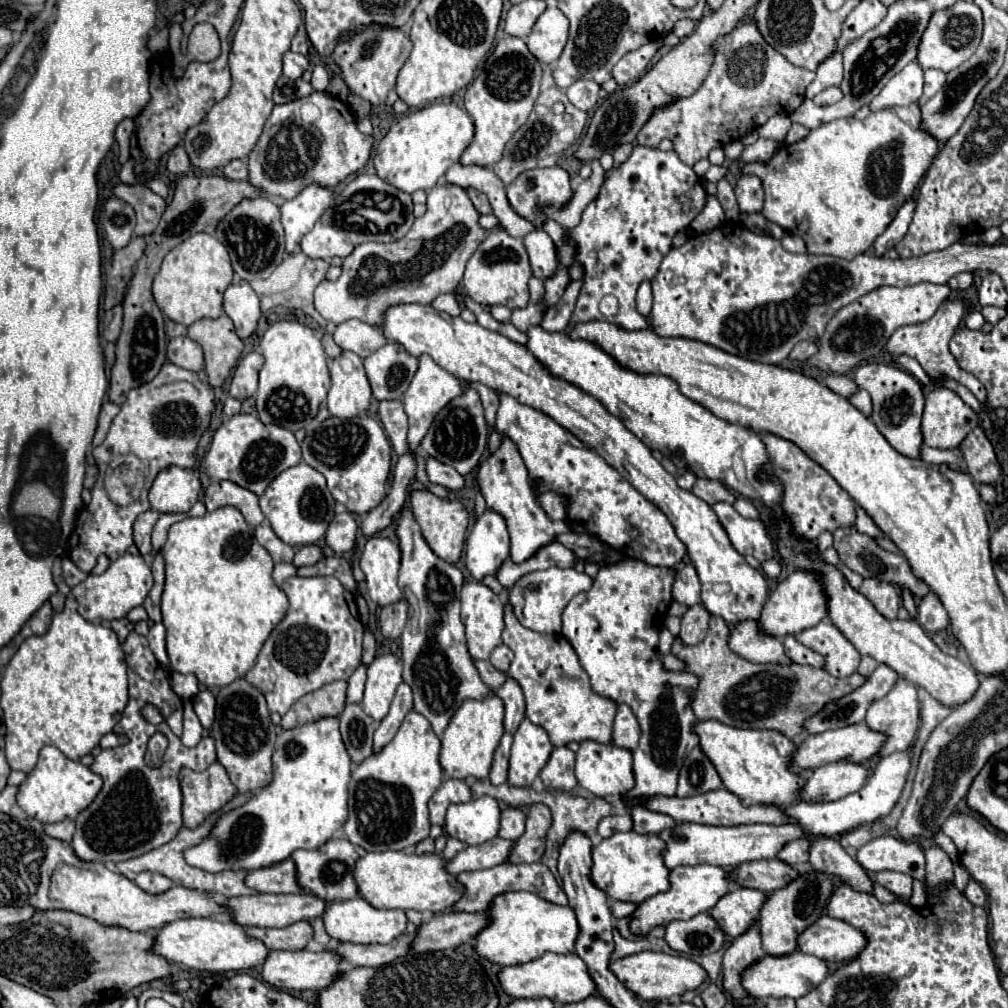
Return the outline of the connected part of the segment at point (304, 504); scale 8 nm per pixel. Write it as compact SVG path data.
M300 461L296 467L280 473L260 497L260 509L268 519L274 533L292 547L312 545L320 541L334 517L334 499L326 487L326 479L312 469L308 463Z

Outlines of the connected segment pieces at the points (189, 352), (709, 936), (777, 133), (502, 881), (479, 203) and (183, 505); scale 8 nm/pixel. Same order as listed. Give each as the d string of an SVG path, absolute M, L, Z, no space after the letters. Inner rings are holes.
M190 337L170 339L168 347L166 347L166 355L168 355L170 363L190 369L190 371L200 371L204 367L202 347L196 341L192 341Z
M698 913L688 921L672 921L666 925L666 943L686 955L710 955L718 951L726 935L710 913Z
M776 115L776 117L770 117L764 125L760 125L760 129L756 129L758 131L758 135L760 137L766 137L766 139L776 139L776 141L784 141L784 137L786 137L786 133L788 133L788 129L790 129L790 125L792 125L792 121L790 121L790 117L788 115Z
M502 863L490 869L480 869L480 871L470 871L470 873L460 873L458 881L464 885L466 893L464 897L456 903L456 911L486 911L492 905L492 897L502 895L502 893L510 893L510 891L530 891L536 893L538 897L544 897L546 901L552 901L556 905L566 905L566 895L560 889L556 877L552 875L552 871L544 865L544 863Z
M468 189L468 195L470 195L470 199L472 199L472 203L474 203L474 207L482 213L482 215L486 215L486 213L492 213L492 207L490 207L490 203L488 203L488 197L484 195L484 193L480 193L480 191L476 191L476 189Z
M168 467L156 475L148 499L158 513L188 513L198 501L198 493L200 479L194 471Z

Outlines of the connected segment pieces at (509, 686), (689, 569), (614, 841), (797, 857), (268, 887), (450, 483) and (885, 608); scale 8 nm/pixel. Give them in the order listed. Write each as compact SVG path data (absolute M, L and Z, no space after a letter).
M508 677L504 681L504 685L496 693L504 701L504 705L506 705L504 729L508 733L514 733L516 727L520 725L520 721L524 719L524 693L522 693L518 681L514 681L512 677Z
M686 563L684 569L676 573L676 579L672 585L672 599L688 607L700 603L700 581L692 563Z
M614 833L604 839L598 847L592 849L592 879L596 887L606 891L610 897L618 901L644 903L652 895L664 893L670 889L668 873L670 869L664 865L664 841L656 833Z
M800 837L800 839L784 845L784 849L778 853L778 859L782 859L788 865L794 865L794 867L804 865L804 873L812 873L813 869L808 861L808 851L810 851L810 841L806 837Z
M286 859L272 867L250 871L246 877L246 885L258 893L302 893L300 885L296 885L296 863Z
M434 457L426 459L426 475L430 483L438 483L450 491L462 491L464 487L464 477L456 469L436 461Z
M864 579L860 593L886 617L896 619L900 609L900 593L894 585L884 583L880 579Z

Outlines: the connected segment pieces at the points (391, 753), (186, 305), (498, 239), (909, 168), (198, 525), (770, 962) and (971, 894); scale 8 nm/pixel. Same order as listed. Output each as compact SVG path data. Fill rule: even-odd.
M410 711L400 725L396 737L378 753L364 759L354 771L350 779L350 817L344 823L344 833L352 845L358 845L366 851L402 851L406 847L414 847L430 833L430 819L428 819L428 801L434 791L442 783L442 767L438 761L440 755L440 739L434 735L428 721Z
M196 233L164 257L152 287L156 305L172 321L182 323L186 327L204 317L220 317L222 295L226 287L232 283L232 275L234 271L224 245L208 233Z
M502 227L490 231L490 235L480 243L480 249L468 259L464 271L464 287L468 295L480 305L504 305L508 309L522 309L530 301L528 279L532 275L528 255L522 239L510 237Z
M912 103L908 107L892 107L870 113L862 121L846 117L820 125L802 141L784 145L784 157L772 157L768 163L744 165L744 173L752 173L762 179L766 191L762 215L770 223L776 223L784 231L802 237L808 253L852 259L866 253L874 239L884 233L896 211L902 207L900 193L906 199L912 197L938 149L938 141L920 129L920 107Z
M220 507L212 513L206 513L204 517L186 517L180 523L174 523L168 531L168 541L162 547L164 553L164 561L166 561L166 587L161 597L162 623L166 625L166 651L168 651L168 659L170 659L170 667L178 673L192 673L196 675L196 679L206 685L206 687L224 687L230 685L234 679L246 675L246 671L256 663L256 657L264 645L264 641L268 639L268 635L272 633L272 629L284 619L286 611L288 611L288 597L284 595L282 589L278 589L272 581L272 569L274 569L274 561L270 557L270 553L256 541L254 537L254 529L244 521L242 513L236 507Z
M794 951L794 953L784 955L784 957L766 955L762 961L748 967L742 977L744 977L742 987L756 999L766 999L766 997L798 999L798 997L804 997L806 993L810 993L816 985L820 985L820 981L824 981L824 977L828 977L828 965L814 955Z
M970 879L970 883L968 883L968 887L966 887L966 899L972 903L972 905L984 905L986 903L986 895L984 895L984 891L982 891L982 887L974 881L974 879Z

